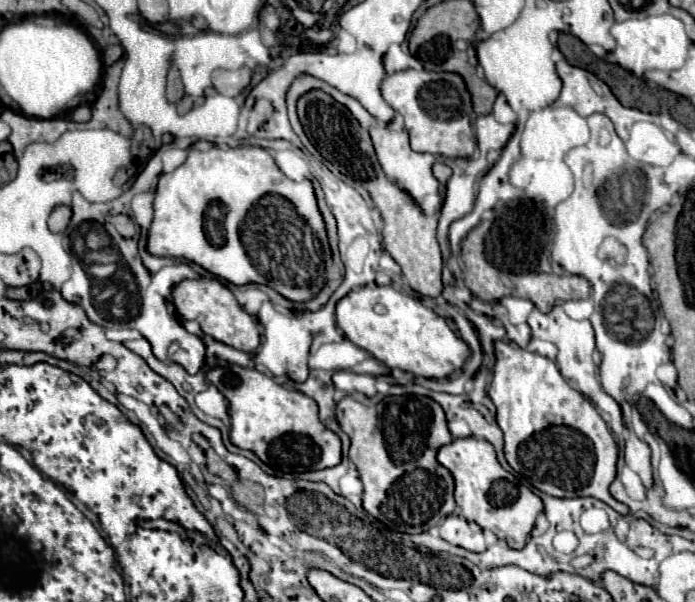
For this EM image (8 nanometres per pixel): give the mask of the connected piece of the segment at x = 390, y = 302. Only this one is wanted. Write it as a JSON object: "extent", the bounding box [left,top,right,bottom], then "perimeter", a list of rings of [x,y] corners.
{"extent":[337,285,469,379],"perimeter":[[[365,285],[353,289],[337,303],[337,325],[345,337],[387,367],[399,367],[419,377],[441,379],[461,369],[469,347],[449,329],[443,317],[421,301],[387,285]]]}

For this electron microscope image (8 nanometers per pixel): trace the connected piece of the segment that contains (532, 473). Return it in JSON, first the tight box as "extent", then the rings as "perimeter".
{"extent":[489,341,629,515],"perimeter":[[[511,341],[495,343],[495,367],[493,381],[489,385],[489,397],[497,407],[497,423],[505,435],[505,459],[523,475],[535,489],[553,497],[595,497],[621,515],[629,515],[629,507],[609,495],[609,485],[615,479],[617,465],[617,443],[611,429],[601,419],[595,405],[585,399],[579,391],[571,389],[565,377],[559,373],[555,361],[517,347]]]}

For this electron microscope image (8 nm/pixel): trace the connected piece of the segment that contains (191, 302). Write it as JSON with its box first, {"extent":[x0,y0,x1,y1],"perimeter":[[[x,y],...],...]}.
{"extent":[173,279,259,351],"perimeter":[[[183,279],[173,287],[173,303],[183,319],[193,319],[201,325],[205,335],[231,345],[241,351],[255,351],[259,347],[259,327],[253,317],[237,303],[233,293],[219,279]]]}

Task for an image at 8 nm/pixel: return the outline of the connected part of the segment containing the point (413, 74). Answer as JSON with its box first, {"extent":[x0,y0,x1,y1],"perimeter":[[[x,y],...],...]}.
{"extent":[381,69,475,157],"perimeter":[[[405,69],[387,75],[381,83],[381,93],[383,99],[405,117],[405,129],[415,151],[447,157],[471,157],[475,153],[475,137],[469,117],[473,107],[459,75]]]}

